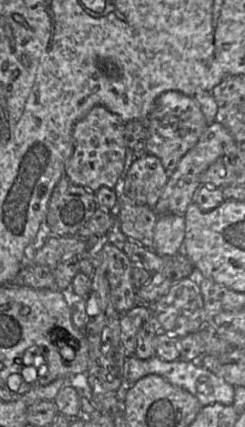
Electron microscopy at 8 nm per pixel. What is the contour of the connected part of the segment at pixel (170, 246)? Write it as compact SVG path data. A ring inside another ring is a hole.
M160 215L154 228L153 249L158 254L173 256L181 249L184 237L185 215Z

